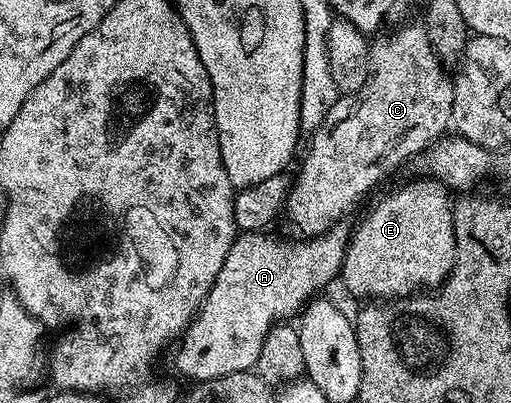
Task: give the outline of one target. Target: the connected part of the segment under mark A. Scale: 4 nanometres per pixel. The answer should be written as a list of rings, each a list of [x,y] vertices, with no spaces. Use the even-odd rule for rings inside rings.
[[[339,222],[317,236],[299,239],[299,244],[285,244],[266,236],[270,234],[265,231],[235,235],[212,290],[208,290],[198,313],[173,349],[175,370],[190,382],[251,371],[274,324],[297,317],[321,293],[318,291],[341,273],[351,234],[346,226]]]

